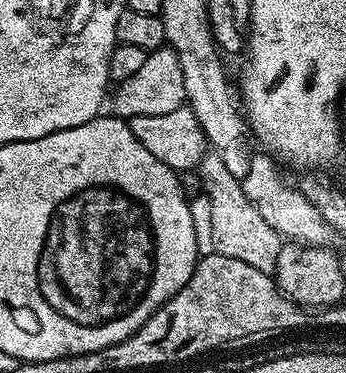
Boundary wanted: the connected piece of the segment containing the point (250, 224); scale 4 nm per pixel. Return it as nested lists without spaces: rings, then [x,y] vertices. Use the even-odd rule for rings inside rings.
[[[210,151],[203,155],[196,168],[196,175],[200,177],[203,194],[210,201],[214,252],[239,259],[263,274],[272,275],[284,241],[264,221],[264,217],[260,216],[260,211],[252,205],[248,197],[244,196],[241,180],[235,175],[233,168],[218,154]]]

